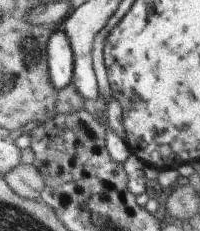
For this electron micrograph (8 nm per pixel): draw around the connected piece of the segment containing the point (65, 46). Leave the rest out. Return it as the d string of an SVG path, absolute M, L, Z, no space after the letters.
M63 27L57 28L48 41L49 75L57 89L67 87L75 77L75 53Z

